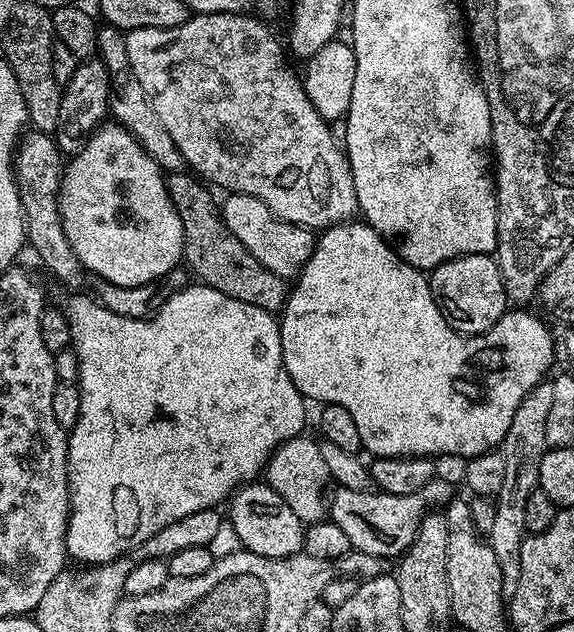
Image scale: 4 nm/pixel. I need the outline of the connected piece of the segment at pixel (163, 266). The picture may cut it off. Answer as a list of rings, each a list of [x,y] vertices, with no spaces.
[[[115,120],[106,121],[98,126],[85,139],[81,149],[64,163],[61,171],[61,187],[57,193],[61,223],[63,224],[63,232],[67,236],[67,244],[71,244],[72,250],[75,251],[75,256],[79,256],[79,260],[86,271],[116,286],[138,286],[148,282],[160,283],[171,271],[178,269],[185,252],[183,220],[179,220],[179,212],[175,212],[175,204],[171,204],[171,196],[167,192],[165,179],[166,175],[163,173],[161,165],[150,156],[147,150],[143,149],[134,134],[127,132],[127,128],[123,128]]]

